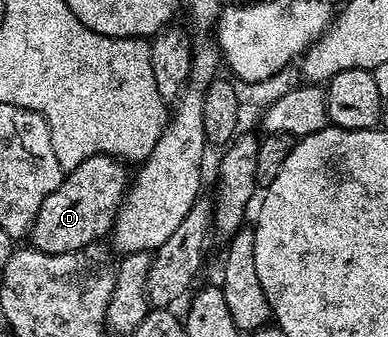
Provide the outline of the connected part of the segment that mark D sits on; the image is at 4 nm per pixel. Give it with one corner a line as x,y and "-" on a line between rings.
92,156
62,179
60,186
39,206
35,222
29,228
28,243
47,254
71,254
88,249
96,236
110,231
117,210
127,191
126,165
112,156

